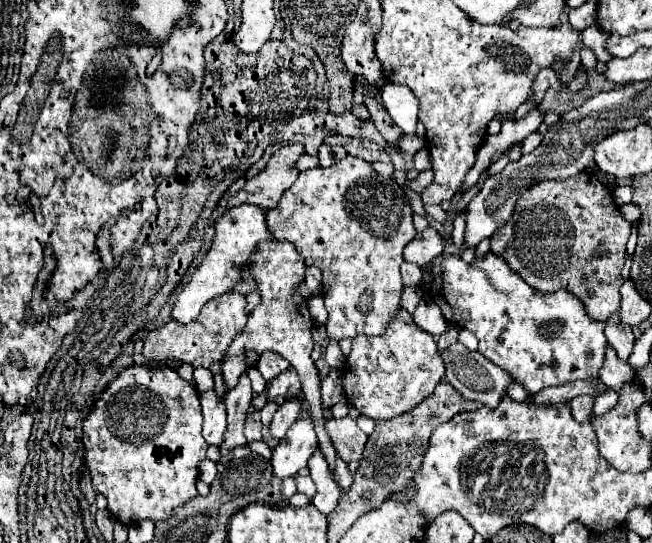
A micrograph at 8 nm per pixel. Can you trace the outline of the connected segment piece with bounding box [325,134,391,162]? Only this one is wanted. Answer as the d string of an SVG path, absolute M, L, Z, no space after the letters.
M331 134L325 138L325 144L339 144L343 146L351 156L355 158L363 158L365 162L391 162L389 154L377 146L375 142L371 140L363 140L363 138L347 138L347 136L341 136L341 134Z

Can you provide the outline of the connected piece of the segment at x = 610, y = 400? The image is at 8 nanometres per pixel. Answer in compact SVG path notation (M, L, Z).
M609 390L609 392L601 394L599 398L595 398L593 414L595 414L595 416L601 416L601 414L605 414L605 412L613 410L613 408L615 408L615 404L617 404L617 398L619 398L619 396L617 396L613 390Z

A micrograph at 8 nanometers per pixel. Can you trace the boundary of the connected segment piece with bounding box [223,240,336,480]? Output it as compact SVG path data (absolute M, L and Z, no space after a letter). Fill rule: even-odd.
M279 240L261 242L255 258L251 258L251 262L249 262L247 274L257 280L261 304L251 312L243 334L231 342L229 352L225 354L225 362L223 362L223 376L227 382L225 386L233 388L237 384L239 374L243 374L247 370L245 354L243 354L245 350L255 350L259 354L265 350L273 350L273 352L281 354L285 360L289 360L301 374L303 396L305 396L309 408L313 410L314 429L319 440L320 450L329 464L329 474L335 480L336 452L325 432L326 421L323 417L323 406L321 406L321 380L319 380L315 364L311 360L313 318L309 314L307 299L295 294L295 286L305 278L305 262L297 254L297 250L291 246L291 242L279 242Z

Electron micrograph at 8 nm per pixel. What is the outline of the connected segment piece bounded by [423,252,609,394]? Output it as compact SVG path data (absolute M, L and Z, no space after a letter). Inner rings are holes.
M445 254L441 264L427 264L425 270L431 272L429 284L425 284L425 300L441 308L443 318L461 328L471 330L479 340L479 354L485 354L493 364L507 370L529 394L537 394L549 386L561 386L573 380L585 380L599 376L601 362L607 352L607 338L603 334L607 322L593 320L587 314L585 304L569 290L561 288L557 292L539 292L529 286L499 254L485 254L473 262L465 262L461 256Z

